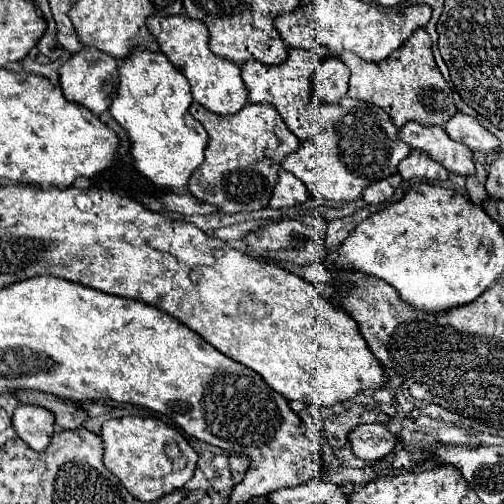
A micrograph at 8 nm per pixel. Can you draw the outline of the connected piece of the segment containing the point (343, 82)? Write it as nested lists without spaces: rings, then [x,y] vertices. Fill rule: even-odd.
[[[327,57],[312,77],[313,95],[319,103],[339,103],[347,95],[349,69],[337,57]]]

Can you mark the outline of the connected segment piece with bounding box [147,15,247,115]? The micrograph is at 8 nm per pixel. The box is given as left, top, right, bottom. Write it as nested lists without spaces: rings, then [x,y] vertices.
[[[183,15],[149,17],[147,29],[157,39],[161,51],[175,65],[175,69],[179,69],[187,77],[193,99],[197,103],[201,103],[203,107],[207,107],[209,111],[213,111],[217,115],[233,115],[241,107],[245,107],[247,93],[245,93],[245,85],[241,81],[239,67],[235,63],[231,63],[227,59],[219,59],[219,57],[215,57],[215,53],[211,53],[209,33],[201,21],[193,21]]]

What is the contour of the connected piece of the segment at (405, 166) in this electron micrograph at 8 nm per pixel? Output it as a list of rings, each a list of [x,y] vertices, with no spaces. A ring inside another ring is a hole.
[[[411,151],[409,157],[405,157],[399,163],[399,173],[403,179],[427,179],[431,183],[443,183],[447,181],[447,171],[435,163],[431,157],[427,157],[421,151]]]

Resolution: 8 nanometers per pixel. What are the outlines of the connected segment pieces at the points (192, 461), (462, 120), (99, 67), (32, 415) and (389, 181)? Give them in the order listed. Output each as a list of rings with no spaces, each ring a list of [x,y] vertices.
[[[121,417],[109,419],[101,427],[105,445],[105,467],[119,477],[121,485],[139,501],[155,501],[161,495],[181,489],[195,471],[197,453],[187,439],[177,431],[153,417]]]
[[[455,113],[447,121],[445,131],[453,141],[467,145],[471,151],[493,153],[499,147],[499,139],[493,133],[489,133],[485,127],[481,127],[477,119],[465,113]]]
[[[83,47],[79,53],[75,53],[75,57],[69,57],[61,65],[59,81],[61,81],[61,89],[67,101],[87,107],[93,115],[103,115],[111,107],[113,99],[117,97],[117,83],[119,83],[117,61],[99,49]]]
[[[19,403],[13,413],[13,429],[35,451],[45,451],[55,433],[55,415],[49,409]]]
[[[395,173],[393,177],[387,177],[387,179],[383,179],[383,181],[371,183],[371,185],[363,191],[363,201],[365,201],[367,205],[379,205],[379,203],[391,199],[393,193],[395,193],[395,189],[397,189],[397,185],[399,185],[401,181],[403,181],[403,179],[399,177],[399,173]]]

